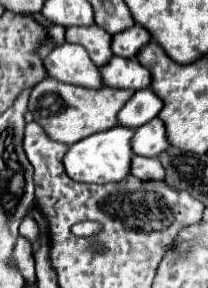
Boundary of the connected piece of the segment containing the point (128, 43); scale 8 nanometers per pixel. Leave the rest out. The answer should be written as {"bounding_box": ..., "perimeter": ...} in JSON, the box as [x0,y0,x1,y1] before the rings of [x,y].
{"bounding_box":[112,24,150,58],"perimeter":[[[136,24],[112,36],[112,52],[122,58],[134,58],[150,42],[150,38],[150,32]]]}

